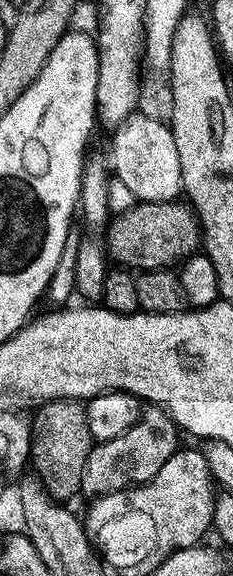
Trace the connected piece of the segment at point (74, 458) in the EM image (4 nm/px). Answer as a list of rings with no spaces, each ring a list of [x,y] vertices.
[[[47,400],[37,409],[34,425],[28,428],[28,460],[34,463],[33,471],[42,485],[48,490],[53,500],[70,502],[74,495],[82,492],[82,475],[88,462],[88,454],[94,449],[96,441],[92,438],[92,430],[88,430],[88,414],[85,403],[81,400]]]

